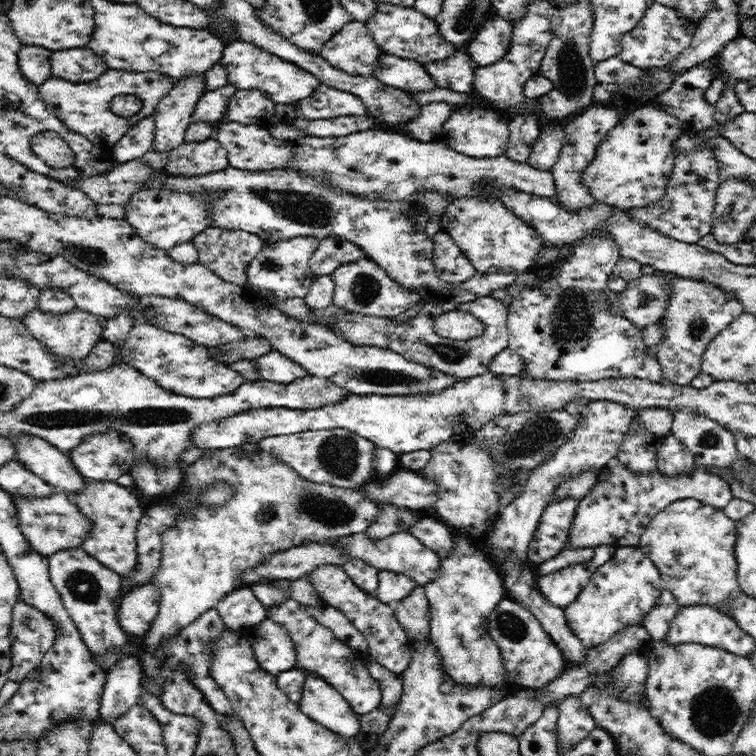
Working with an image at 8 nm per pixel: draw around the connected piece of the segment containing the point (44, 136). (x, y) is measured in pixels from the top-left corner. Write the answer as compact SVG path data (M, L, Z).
M41 132L34 135L31 147L37 157L52 169L60 170L77 163L76 153L71 149L71 146L54 132Z

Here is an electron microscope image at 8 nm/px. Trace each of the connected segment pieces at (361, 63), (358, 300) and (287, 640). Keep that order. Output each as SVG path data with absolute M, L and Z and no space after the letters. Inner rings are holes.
M350 19L318 48L317 53L341 71L372 75L372 64L380 50L367 23Z
M366 256L362 257L344 264L331 275L335 283L333 301L340 308L360 314L398 317L410 311L418 303L422 303L420 294L398 284L376 261Z
M266 618L253 629L254 640L247 646L255 650L262 668L279 675L297 666L294 641L280 623Z

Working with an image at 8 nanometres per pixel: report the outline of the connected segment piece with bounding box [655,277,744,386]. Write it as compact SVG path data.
M678 277L673 288L670 306L667 308L666 340L655 356L662 371L662 378L682 386L690 385L693 378L701 373L700 358L706 346L730 324L731 320L743 313L743 308L732 295L719 288L702 282Z

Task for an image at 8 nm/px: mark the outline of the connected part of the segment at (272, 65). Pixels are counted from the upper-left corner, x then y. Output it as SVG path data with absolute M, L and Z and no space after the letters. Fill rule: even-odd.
M227 39L221 56L221 63L228 69L229 82L238 88L259 88L276 104L288 104L302 100L313 94L321 85L321 80L314 73L297 64L270 54L263 48L239 39Z

